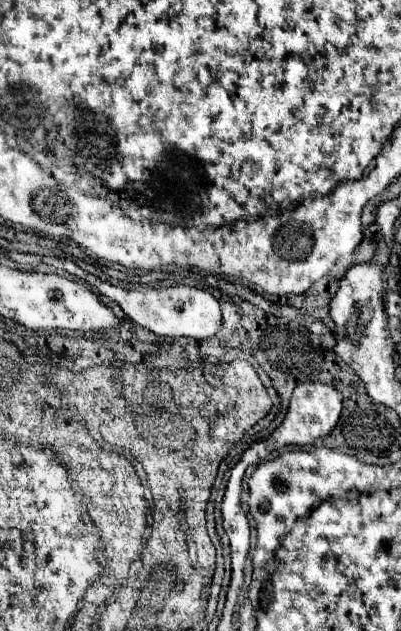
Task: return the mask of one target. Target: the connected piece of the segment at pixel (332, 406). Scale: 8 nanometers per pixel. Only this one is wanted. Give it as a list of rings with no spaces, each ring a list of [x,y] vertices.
[[[301,383],[295,387],[289,411],[283,423],[271,433],[271,437],[279,437],[279,445],[305,446],[313,444],[319,437],[325,437],[333,431],[339,421],[343,409],[343,395],[325,383]]]

